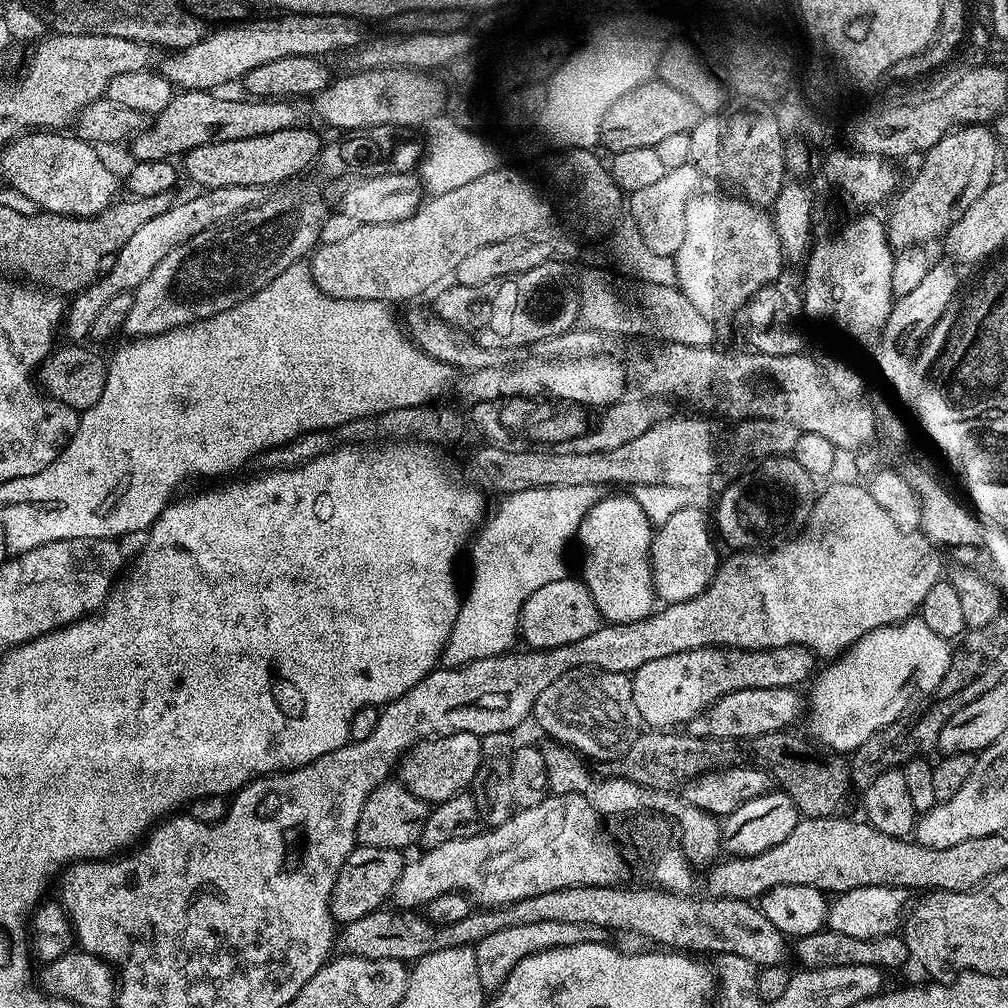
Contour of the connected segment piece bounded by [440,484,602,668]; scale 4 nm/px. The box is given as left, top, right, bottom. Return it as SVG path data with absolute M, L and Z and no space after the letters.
M599 484L586 486L546 486L534 490L510 492L496 508L496 513L489 515L481 523L470 544L472 552L472 581L463 593L458 616L454 618L454 628L450 630L450 638L440 655L440 664L445 668L461 668L470 662L478 662L482 658L503 656L518 640L520 630L520 610L526 598L534 594L534 590L547 586L550 582L558 582L569 575L568 560L564 551L573 543L576 530L582 518L594 506L602 495Z

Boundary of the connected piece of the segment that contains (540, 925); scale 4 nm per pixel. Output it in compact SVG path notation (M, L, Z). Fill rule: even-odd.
M534 922L531 926L510 926L506 930L498 930L498 934L490 934L490 938L482 938L482 942L474 945L478 962L478 978L485 990L495 990L514 970L522 958L535 952L544 952L548 948L565 948L571 944L587 944L605 939L603 928L591 928L585 924L574 922Z

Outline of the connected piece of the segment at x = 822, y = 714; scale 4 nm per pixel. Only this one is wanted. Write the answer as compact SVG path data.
M919 618L870 630L815 673L812 689L806 692L807 735L829 752L856 752L878 730L901 719L919 692L939 689L946 670L950 670L953 651L949 641L934 634Z

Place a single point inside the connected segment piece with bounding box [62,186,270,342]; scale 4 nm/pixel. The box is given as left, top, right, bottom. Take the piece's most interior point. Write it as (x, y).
(133, 263)

